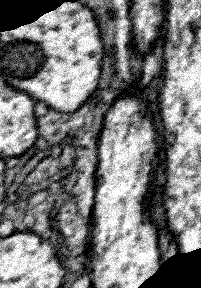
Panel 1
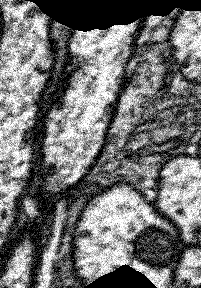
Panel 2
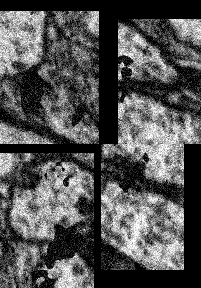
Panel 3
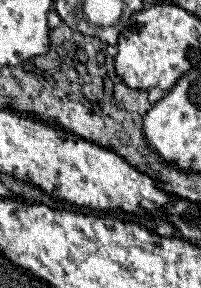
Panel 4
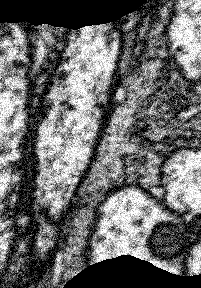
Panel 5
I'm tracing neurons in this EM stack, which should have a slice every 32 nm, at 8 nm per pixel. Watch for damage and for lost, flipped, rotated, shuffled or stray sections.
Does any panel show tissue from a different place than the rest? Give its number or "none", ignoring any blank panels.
none

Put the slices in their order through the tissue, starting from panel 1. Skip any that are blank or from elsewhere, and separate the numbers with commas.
1, 2, 3, 4, 5

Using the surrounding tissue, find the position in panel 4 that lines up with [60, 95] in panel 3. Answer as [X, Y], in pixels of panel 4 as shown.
[62, 84]

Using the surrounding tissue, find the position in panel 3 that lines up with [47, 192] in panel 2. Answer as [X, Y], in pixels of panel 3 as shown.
[162, 75]

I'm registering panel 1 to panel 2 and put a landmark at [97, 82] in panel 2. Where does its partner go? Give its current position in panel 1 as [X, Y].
[121, 203]

